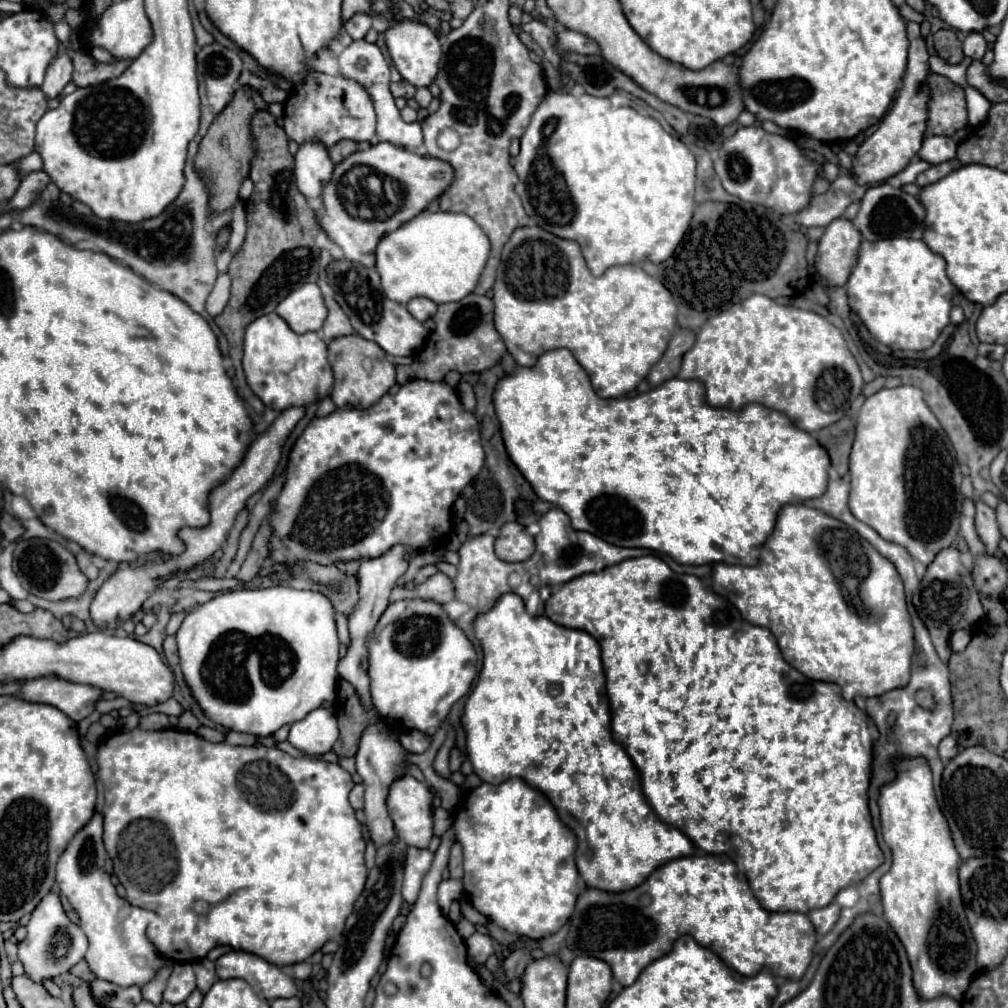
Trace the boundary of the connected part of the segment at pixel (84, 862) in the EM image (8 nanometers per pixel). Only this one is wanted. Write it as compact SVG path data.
M95 812L91 822L71 838L67 850L59 856L57 862L57 886L63 896L71 902L79 914L79 926L89 938L89 950L85 960L97 978L109 980L119 986L143 986L159 970L163 958L155 946L145 936L145 928L151 920L157 918L155 912L131 906L127 900L119 898L111 878L105 872L105 846L103 846L103 816Z

